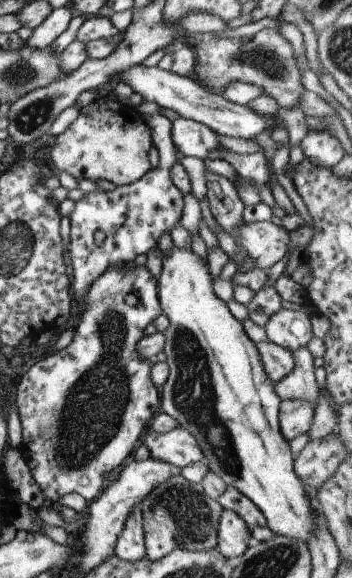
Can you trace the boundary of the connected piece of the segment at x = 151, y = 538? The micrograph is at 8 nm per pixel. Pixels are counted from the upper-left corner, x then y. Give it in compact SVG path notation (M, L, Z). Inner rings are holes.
M181 474L171 476L149 492L149 496L141 502L140 510L145 552L149 560L159 560L176 548L205 552L217 546L218 526L223 509L219 502L205 494L202 483L189 482Z

